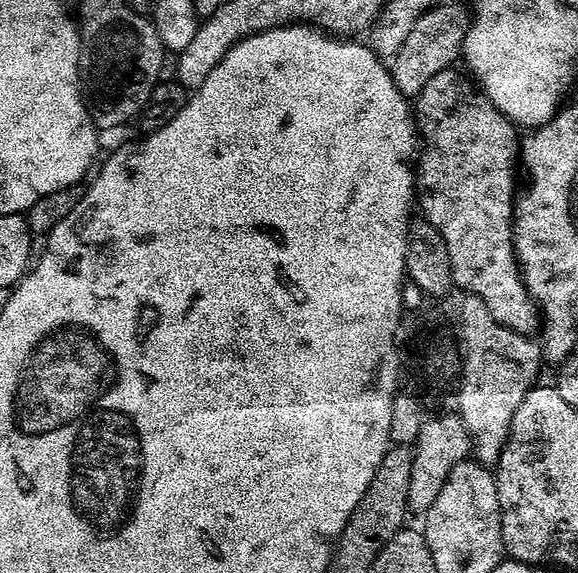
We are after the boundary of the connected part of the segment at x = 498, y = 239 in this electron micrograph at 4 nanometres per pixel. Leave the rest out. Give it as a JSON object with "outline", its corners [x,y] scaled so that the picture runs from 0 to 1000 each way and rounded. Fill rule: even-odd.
{"outline":[[[773,122],[763,126],[761,129],[747,129],[747,136],[740,136],[740,143],[734,143],[734,150],[727,159],[723,159],[723,166],[720,173],[715,176],[713,182],[713,202],[715,208],[720,211],[720,230],[721,236],[727,239],[727,271],[721,274],[720,279],[720,356],[721,361],[727,365],[730,361],[728,375],[744,389],[746,394],[751,396],[753,401],[758,403],[761,408],[761,415],[768,415],[768,429],[775,429],[775,450],[779,452],[779,462],[782,464],[782,485],[785,487],[787,497],[796,504],[801,503],[798,508],[801,511],[811,513],[815,517],[822,517],[824,520],[830,520],[837,527],[837,534],[844,534],[844,541],[851,548],[851,555],[858,555],[858,562],[865,562],[872,569],[879,569],[886,576],[893,576],[894,579],[908,579],[912,583],[922,581],[933,571],[934,565],[934,546],[931,543],[931,532],[926,531],[924,522],[917,518],[917,510],[910,504],[910,494],[903,489],[903,478],[896,464],[896,449],[889,445],[889,358],[893,354],[893,333],[889,335],[889,286],[893,293],[893,281],[898,277],[900,272],[900,237],[898,232],[889,232],[893,229],[891,218],[875,204],[875,201],[867,195],[865,192],[858,192],[851,185],[851,178],[844,169],[839,168],[834,159],[830,159],[825,145],[818,138],[808,136],[804,131],[803,134],[798,133],[796,127],[785,126],[787,122]]]}

